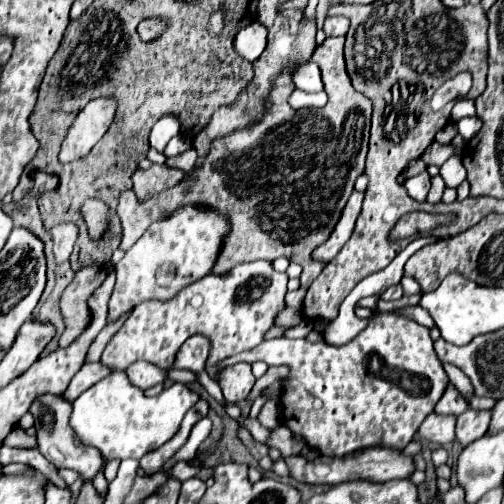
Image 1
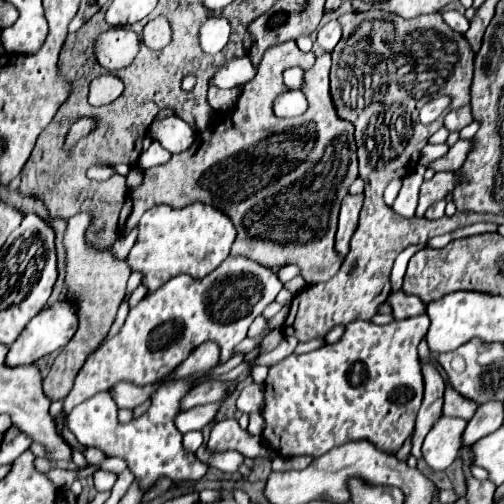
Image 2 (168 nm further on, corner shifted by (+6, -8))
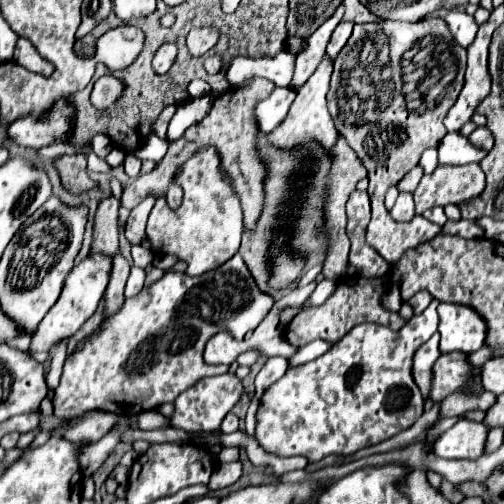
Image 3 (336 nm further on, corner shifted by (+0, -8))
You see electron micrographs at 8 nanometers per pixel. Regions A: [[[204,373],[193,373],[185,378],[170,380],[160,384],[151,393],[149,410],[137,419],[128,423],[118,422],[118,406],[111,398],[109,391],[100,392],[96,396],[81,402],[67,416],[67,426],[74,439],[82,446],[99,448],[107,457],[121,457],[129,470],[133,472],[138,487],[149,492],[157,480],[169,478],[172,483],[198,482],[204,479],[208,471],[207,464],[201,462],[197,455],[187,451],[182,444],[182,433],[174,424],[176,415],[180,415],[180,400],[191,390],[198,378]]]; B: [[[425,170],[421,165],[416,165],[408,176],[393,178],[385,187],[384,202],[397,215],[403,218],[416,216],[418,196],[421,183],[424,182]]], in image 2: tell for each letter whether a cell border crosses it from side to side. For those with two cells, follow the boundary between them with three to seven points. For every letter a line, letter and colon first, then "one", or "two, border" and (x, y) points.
A: one
B: two, border (402, 177), (402, 185), (391, 206)

